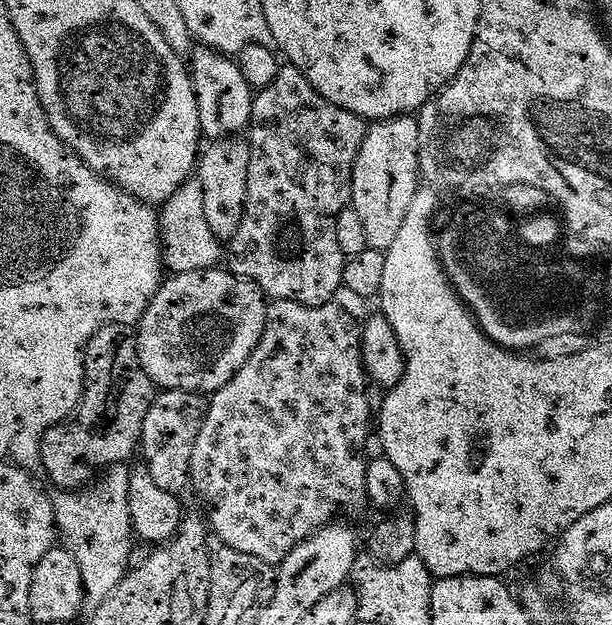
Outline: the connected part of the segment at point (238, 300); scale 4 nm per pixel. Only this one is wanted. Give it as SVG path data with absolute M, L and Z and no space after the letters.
M226 268L187 271L179 274L172 273L170 276L164 277L162 281L160 281L158 288L155 290L155 294L149 300L145 312L140 316L137 323L135 343L137 344L137 352L141 360L141 368L145 368L145 372L149 376L151 383L164 390L188 390L194 394L204 396L214 394L215 391L221 389L221 387L235 375L237 368L241 368L241 364L245 364L245 360L249 360L249 352L253 352L253 348L257 348L257 340L261 340L261 332L265 328L267 303L268 299L265 297L261 287L253 284L247 278L237 277Z

